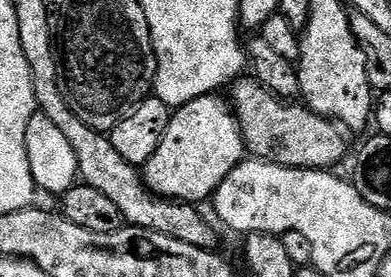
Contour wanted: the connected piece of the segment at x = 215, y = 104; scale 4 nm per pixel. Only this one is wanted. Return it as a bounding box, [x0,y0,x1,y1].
[144,95,247,203]

